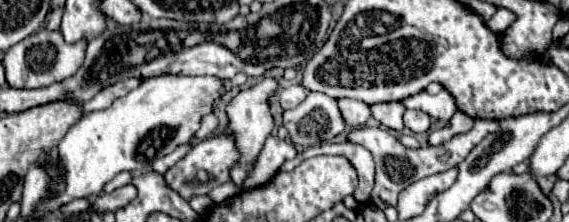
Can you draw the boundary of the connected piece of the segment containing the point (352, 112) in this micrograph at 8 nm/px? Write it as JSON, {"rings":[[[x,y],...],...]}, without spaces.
{"rings":[[[340,99],[338,109],[340,109],[346,125],[350,125],[350,127],[360,127],[370,117],[370,107],[356,99]]]}

